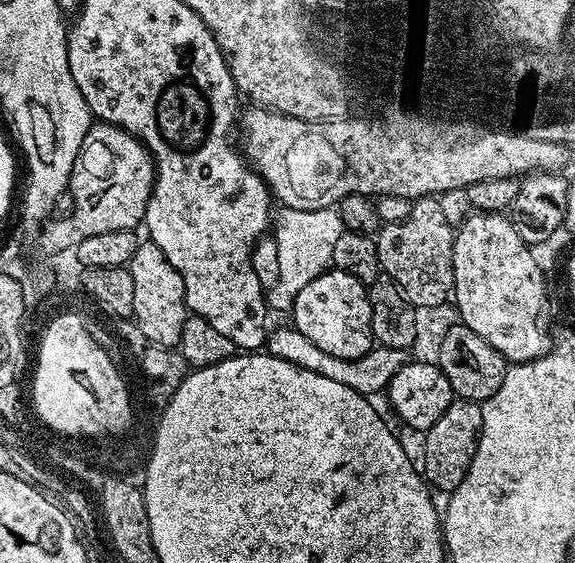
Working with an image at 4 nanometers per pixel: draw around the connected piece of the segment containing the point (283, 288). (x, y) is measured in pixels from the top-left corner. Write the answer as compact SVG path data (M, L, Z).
M332 207L323 209L291 209L280 210L275 217L275 238L279 245L279 281L268 288L267 303L277 311L292 312L295 297L306 285L311 285L315 277L333 267L335 244L346 231L341 220L340 210Z

